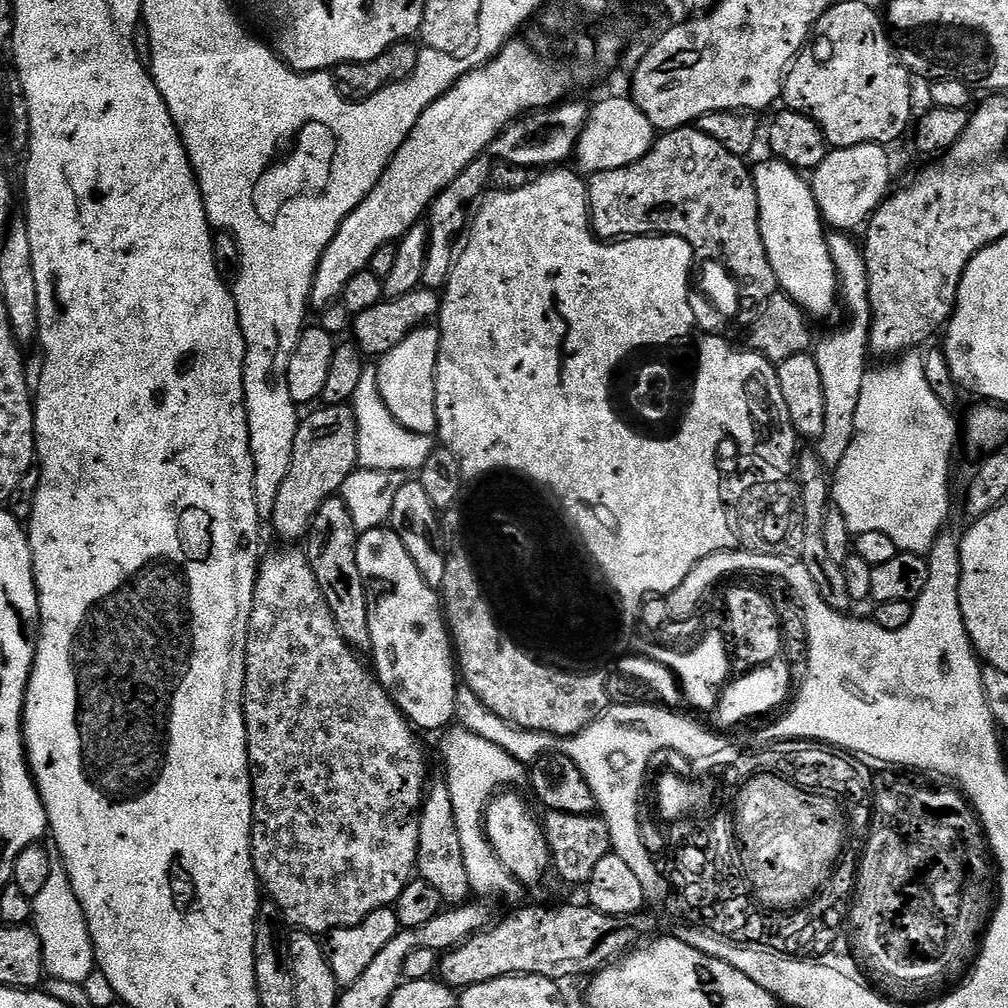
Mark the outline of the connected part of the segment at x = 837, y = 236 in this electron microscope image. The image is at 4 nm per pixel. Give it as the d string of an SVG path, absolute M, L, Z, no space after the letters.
M832 230L827 233L828 249L836 267L838 281L838 300L848 311L848 321L837 332L829 334L825 340L817 339L814 355L818 362L818 371L822 373L822 391L826 393L826 427L818 442L818 451L824 467L835 470L850 447L850 438L854 438L854 413L858 411L858 397L862 395L862 378L870 367L870 349L868 335L872 329L872 307L870 306L870 278L866 274L864 249L851 240L844 230Z

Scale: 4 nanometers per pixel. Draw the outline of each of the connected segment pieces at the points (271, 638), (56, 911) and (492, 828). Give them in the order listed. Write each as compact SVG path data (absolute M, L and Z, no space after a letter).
M280 546L284 548L276 548L272 553L265 555L261 559L259 569L256 574L256 589L254 590L254 602L252 603L252 613L250 614L250 622L248 623L248 637L246 638L246 654L244 655L244 721L246 722L246 738L248 739L248 767L252 769L252 861L254 862L254 870L256 878L260 881L260 887L265 893L270 895L271 903L280 907L280 913L284 916L284 924L291 926L293 929L310 932L313 934L327 934L333 932L336 928L345 928L346 926L354 926L358 922L362 922L374 910L379 908L387 908L395 905L398 894L402 894L402 890L407 886L408 881L413 879L416 872L416 855L418 854L418 830L420 829L419 819L414 818L419 813L421 803L424 799L426 785L429 783L428 777L428 756L424 753L424 748L420 745L421 737L418 735L417 729L409 724L400 707L393 702L388 691L384 689L384 685L376 679L375 671L371 667L368 668L363 664L361 657L355 648L351 648L344 640L342 634L338 630L338 626L334 622L334 618L330 614L330 606L326 602L326 598L322 594L322 586L318 586L318 578L314 578L314 570L308 561L307 551L300 546Z
M59 858L53 859L50 878L42 885L37 896L32 897L31 927L35 928L42 942L42 958L45 973L51 978L62 978L62 982L83 984L90 974L97 971L96 955L86 926L86 914L70 886L70 878Z
M501 790L492 797L488 808L484 811L484 832L488 835L490 846L506 866L506 870L516 883L525 889L536 888L553 867L552 851L548 849L548 839L544 837L544 825L532 813L532 808L519 796L516 790Z

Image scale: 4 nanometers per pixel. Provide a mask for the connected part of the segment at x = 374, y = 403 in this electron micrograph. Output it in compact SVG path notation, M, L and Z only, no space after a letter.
M365 367L360 389L356 391L354 411L358 426L358 464L361 469L407 474L419 473L420 467L432 453L433 437L414 434L406 430L406 426L399 424L394 414L386 410L386 402L382 402L382 394L378 390L375 367Z

